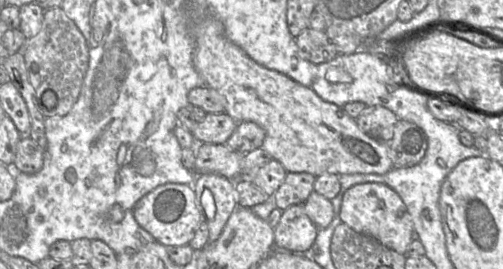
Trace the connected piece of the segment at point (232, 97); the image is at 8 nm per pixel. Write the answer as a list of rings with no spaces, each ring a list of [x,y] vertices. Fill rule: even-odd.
[[[207,16],[205,19],[194,25],[193,64],[199,75],[202,77],[204,85],[214,91],[223,100],[224,113],[228,114],[237,123],[253,122],[264,129],[265,139],[261,148],[268,152],[272,159],[280,162],[287,172],[307,172],[315,177],[322,174],[385,174],[394,167],[386,149],[385,142],[378,141],[364,133],[357,125],[356,120],[351,118],[343,107],[324,101],[314,90],[297,83],[282,73],[267,69],[256,63],[239,46],[226,37],[222,23],[213,16]]]

